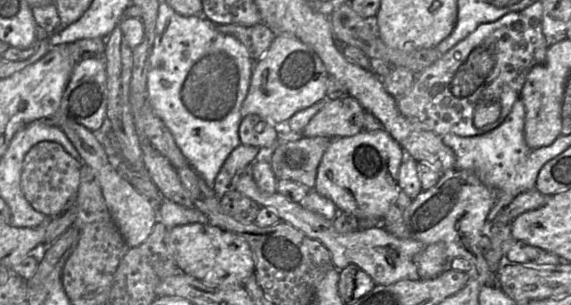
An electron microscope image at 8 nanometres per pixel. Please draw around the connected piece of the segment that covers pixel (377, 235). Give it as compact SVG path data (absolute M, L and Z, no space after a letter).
M249 165L236 183L236 190L247 196L261 207L270 208L282 222L286 222L302 231L308 237L320 241L330 252L332 262L338 270L354 264L366 272L375 285L390 285L401 280L419 280L417 267L413 261L425 245L413 239L400 239L391 235L382 225L367 230L341 234L330 221L320 214L303 208L299 203L292 202L285 196L261 191L253 178L253 167Z

